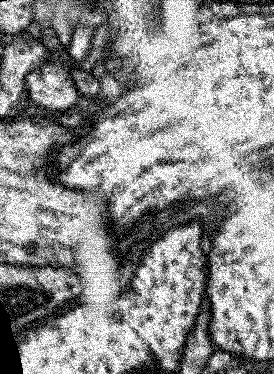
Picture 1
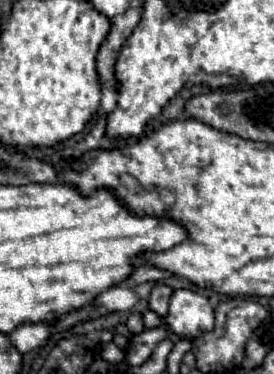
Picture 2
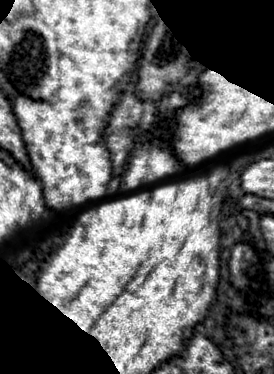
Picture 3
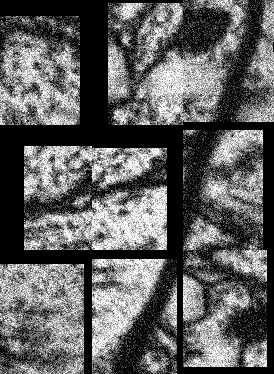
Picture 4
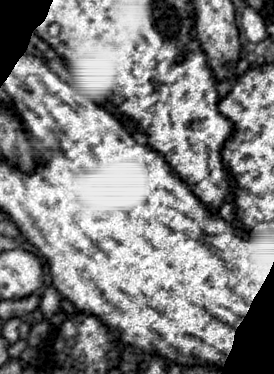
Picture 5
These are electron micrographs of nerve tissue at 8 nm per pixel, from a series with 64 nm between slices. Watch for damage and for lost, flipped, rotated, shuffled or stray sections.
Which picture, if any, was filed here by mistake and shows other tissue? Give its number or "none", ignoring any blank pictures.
none

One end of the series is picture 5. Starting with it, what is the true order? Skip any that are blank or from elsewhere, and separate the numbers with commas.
5, 4, 3, 1, 2

